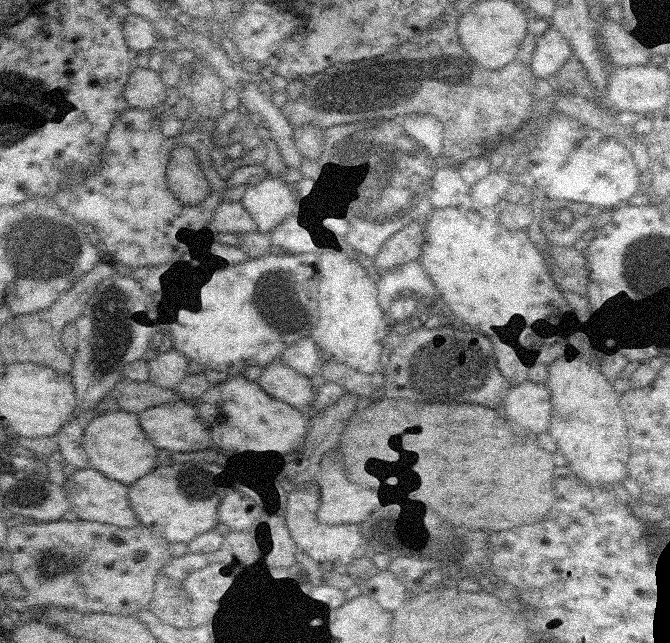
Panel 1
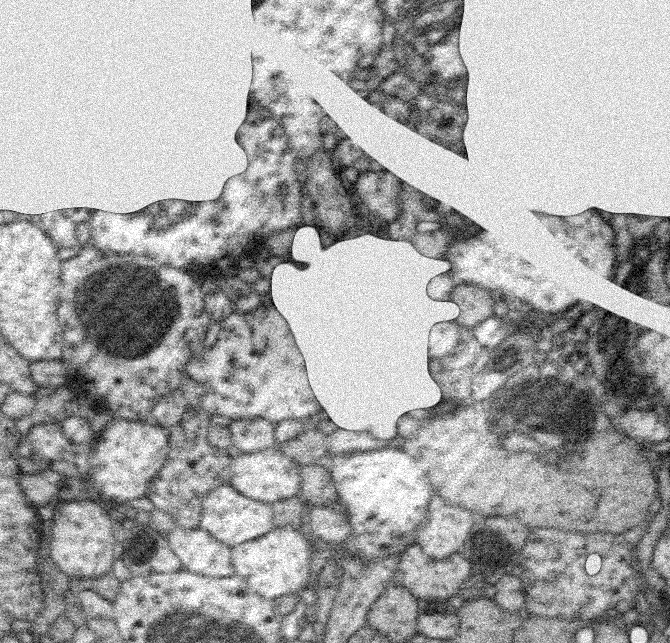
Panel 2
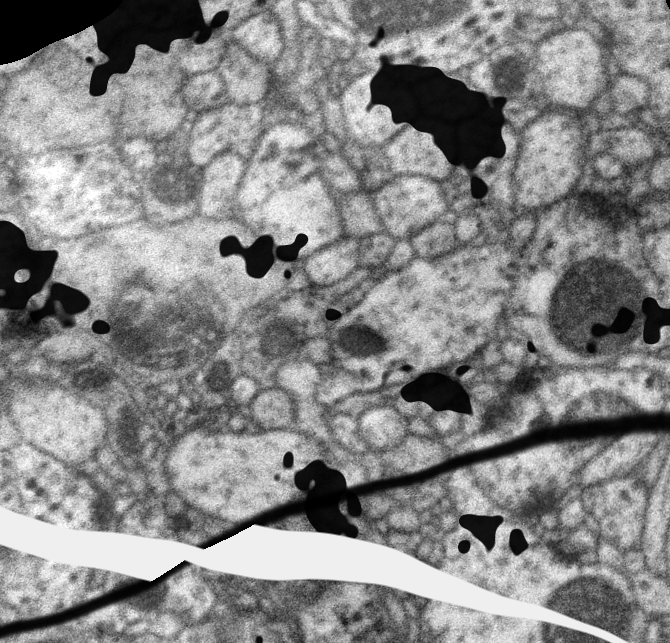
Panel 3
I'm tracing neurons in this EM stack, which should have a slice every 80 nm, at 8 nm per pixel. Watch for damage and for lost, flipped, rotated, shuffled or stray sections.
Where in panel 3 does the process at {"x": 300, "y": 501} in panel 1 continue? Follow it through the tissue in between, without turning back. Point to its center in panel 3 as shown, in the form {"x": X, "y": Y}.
{"x": 227, "y": 126}

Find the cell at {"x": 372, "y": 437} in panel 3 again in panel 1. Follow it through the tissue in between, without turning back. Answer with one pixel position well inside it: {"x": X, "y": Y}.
{"x": 270, "y": 201}

